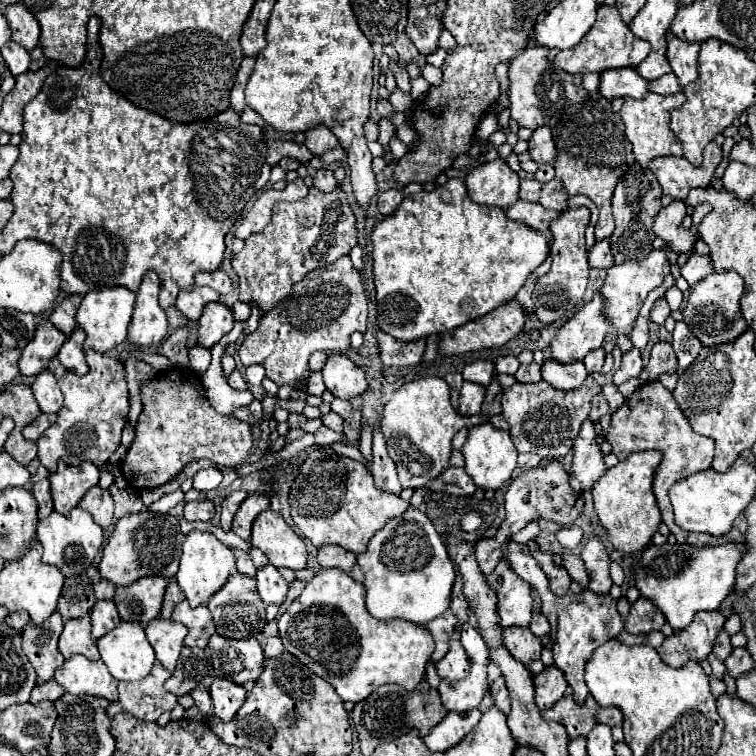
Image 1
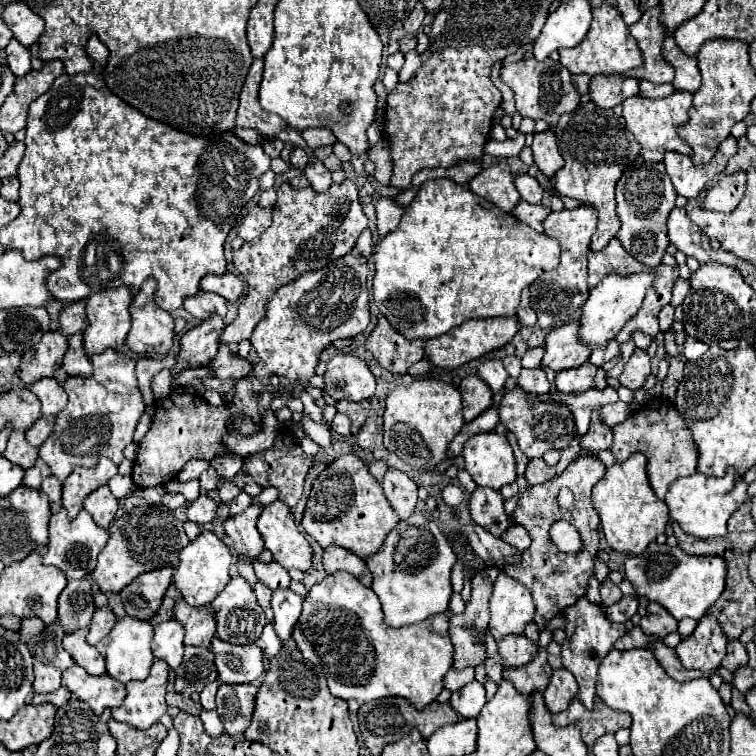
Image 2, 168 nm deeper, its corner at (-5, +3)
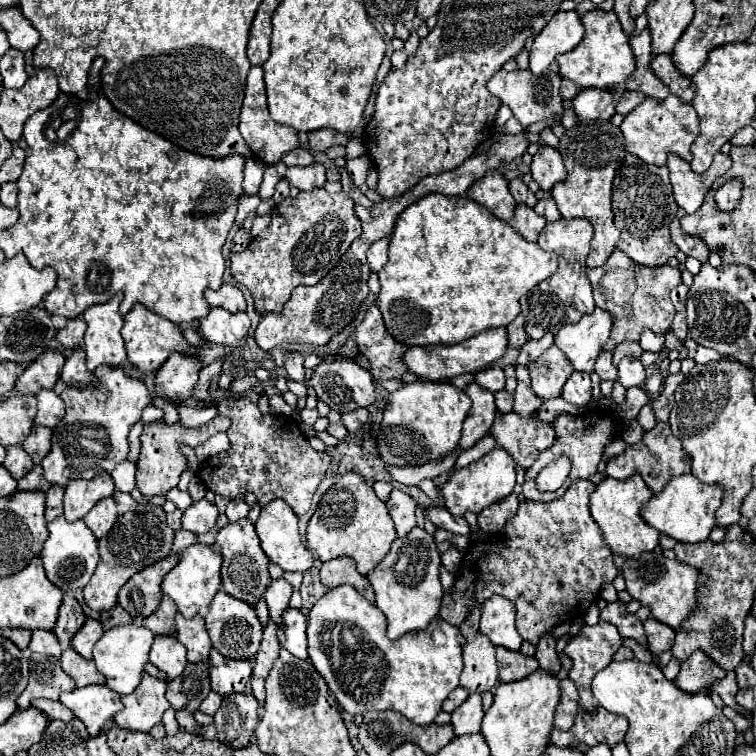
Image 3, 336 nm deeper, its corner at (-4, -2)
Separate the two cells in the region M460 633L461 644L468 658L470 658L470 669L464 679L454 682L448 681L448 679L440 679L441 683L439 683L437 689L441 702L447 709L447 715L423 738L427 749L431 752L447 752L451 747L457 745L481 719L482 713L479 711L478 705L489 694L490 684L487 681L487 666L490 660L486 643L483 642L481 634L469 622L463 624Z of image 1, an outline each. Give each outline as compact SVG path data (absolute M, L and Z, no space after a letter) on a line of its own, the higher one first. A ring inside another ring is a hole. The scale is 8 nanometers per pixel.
M469 622L463 624L460 633L461 644L470 658L470 669L464 679L454 682L440 679L441 683L437 689L447 712L478 708L490 689L487 681L487 666L490 660L486 643Z
M478 708L447 712L445 718L431 729L423 741L431 752L447 752L477 725L481 717L482 713Z

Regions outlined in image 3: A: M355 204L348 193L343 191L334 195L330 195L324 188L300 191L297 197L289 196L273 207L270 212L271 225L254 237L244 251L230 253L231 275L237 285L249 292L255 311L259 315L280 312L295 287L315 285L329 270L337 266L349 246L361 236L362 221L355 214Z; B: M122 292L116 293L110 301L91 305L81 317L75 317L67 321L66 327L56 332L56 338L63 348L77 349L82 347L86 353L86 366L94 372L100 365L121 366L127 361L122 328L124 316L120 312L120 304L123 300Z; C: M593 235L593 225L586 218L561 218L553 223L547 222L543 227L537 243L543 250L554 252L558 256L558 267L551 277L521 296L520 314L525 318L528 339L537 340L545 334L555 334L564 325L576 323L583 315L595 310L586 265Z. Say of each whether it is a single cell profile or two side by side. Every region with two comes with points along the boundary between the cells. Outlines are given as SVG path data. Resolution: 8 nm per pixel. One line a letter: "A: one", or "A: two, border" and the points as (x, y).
A: one
B: two, border (81, 316), (86, 323), (83, 346)
C: one

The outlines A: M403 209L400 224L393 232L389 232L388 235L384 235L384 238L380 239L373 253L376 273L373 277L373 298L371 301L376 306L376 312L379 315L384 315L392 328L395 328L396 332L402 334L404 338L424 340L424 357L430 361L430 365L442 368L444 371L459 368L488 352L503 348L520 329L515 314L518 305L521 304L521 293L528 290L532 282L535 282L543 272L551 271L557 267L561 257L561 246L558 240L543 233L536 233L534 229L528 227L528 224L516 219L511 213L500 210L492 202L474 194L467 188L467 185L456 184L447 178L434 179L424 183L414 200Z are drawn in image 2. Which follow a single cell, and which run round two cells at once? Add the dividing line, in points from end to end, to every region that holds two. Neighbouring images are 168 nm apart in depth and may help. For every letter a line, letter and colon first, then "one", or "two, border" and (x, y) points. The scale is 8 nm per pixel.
A: two, border (514, 316), (468, 319), (443, 334), (425, 341)

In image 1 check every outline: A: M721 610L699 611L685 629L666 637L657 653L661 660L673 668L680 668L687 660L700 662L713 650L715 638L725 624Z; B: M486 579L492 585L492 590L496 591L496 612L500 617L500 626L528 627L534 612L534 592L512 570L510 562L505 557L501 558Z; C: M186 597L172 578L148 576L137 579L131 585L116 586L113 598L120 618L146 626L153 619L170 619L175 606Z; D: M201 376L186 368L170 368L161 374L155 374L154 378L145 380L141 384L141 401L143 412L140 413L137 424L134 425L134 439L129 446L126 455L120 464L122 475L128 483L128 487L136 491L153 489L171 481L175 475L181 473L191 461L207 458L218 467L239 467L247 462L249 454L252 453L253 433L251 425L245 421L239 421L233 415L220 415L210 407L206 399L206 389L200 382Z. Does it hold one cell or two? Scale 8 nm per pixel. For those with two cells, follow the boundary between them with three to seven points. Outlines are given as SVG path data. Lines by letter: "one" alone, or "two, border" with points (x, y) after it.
A: one
B: one
C: two, border (168, 580), (161, 603), (160, 617)
D: one

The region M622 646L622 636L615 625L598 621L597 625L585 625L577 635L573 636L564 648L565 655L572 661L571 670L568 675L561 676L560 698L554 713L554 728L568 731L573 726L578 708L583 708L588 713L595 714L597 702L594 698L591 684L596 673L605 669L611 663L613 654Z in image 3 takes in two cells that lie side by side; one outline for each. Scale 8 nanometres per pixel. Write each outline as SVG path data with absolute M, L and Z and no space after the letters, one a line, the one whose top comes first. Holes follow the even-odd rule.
M598 621L597 625L585 625L577 635L573 636L564 648L565 655L572 661L571 670L568 673L569 679L577 686L580 708L586 709L588 713L595 714L597 702L594 698L591 684L596 673L605 669L611 663L613 654L622 646L622 636L615 625Z
M568 675L561 676L560 682L560 698L554 713L554 728L568 731L573 726L575 716L579 705L579 694L577 686Z

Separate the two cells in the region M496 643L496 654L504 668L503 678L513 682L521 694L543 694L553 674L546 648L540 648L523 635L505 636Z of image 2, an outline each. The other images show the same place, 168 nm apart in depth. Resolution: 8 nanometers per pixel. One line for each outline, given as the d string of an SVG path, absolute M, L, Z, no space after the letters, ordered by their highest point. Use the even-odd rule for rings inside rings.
M523 635L505 636L496 643L496 654L499 655L499 662L504 669L525 666L536 658L539 647Z
M538 647L534 660L519 668L504 669L503 678L513 682L516 690L521 694L531 695L533 692L543 694L553 674L553 669L548 663L548 656L546 648Z

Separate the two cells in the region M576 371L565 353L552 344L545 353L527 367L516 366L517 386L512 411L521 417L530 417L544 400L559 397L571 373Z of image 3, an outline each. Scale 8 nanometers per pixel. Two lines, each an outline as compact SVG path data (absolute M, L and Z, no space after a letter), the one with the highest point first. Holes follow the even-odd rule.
M552 344L536 361L529 363L527 369L535 395L544 400L559 397L563 385L571 373L576 371L569 358L560 352L555 344Z
M516 366L516 379L517 386L514 391L514 408L512 411L521 417L530 417L532 411L536 411L543 405L544 399L535 395L527 367Z

